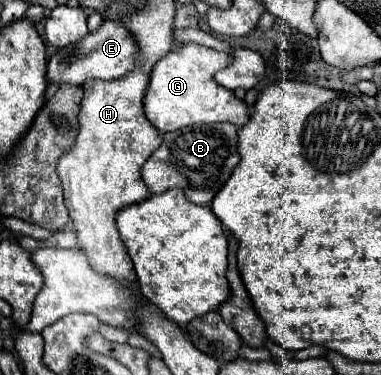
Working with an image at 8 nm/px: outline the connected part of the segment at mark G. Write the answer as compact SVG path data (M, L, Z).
M184 44L172 50L162 60L156 62L150 74L150 84L144 94L144 114L158 132L174 132L184 126L212 124L212 122L232 122L242 126L248 122L248 110L242 100L214 82L214 74L228 66L230 56L216 52L200 44Z

